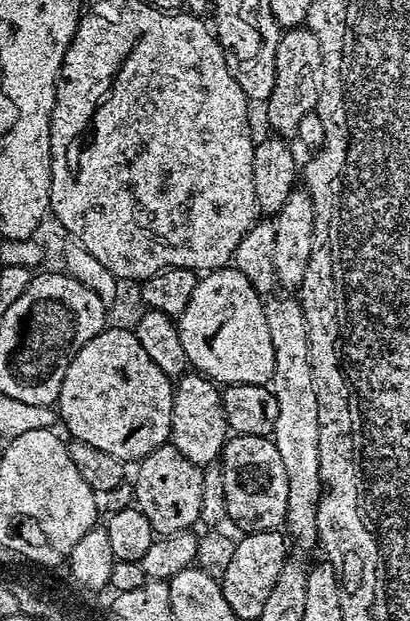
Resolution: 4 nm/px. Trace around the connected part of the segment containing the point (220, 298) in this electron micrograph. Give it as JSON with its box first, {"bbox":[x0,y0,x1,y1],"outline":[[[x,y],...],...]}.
{"bbox":[176,265,275,387],"outline":[[[226,265],[202,274],[176,325],[194,372],[218,385],[242,383],[263,387],[272,380],[275,349],[271,349],[263,296],[236,266]]]}

